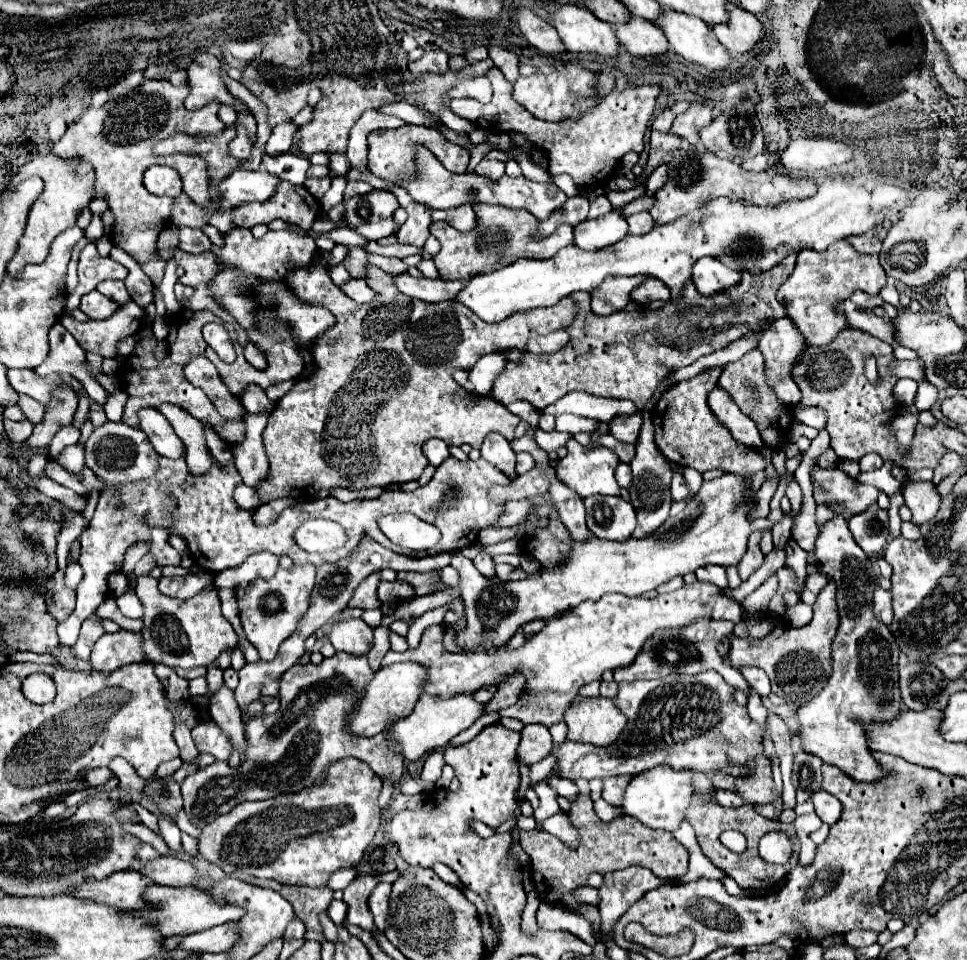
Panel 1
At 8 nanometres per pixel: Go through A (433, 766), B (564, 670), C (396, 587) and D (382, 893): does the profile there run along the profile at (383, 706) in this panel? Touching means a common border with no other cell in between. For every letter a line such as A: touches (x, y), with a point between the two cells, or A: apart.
A: apart
B: touches (415, 662)
C: apart
D: apart

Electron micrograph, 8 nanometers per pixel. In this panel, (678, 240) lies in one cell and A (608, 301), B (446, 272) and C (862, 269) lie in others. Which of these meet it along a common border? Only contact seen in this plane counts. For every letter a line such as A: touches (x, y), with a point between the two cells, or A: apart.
A: touches (620, 275)
B: touches (519, 259)
C: touches (820, 250)

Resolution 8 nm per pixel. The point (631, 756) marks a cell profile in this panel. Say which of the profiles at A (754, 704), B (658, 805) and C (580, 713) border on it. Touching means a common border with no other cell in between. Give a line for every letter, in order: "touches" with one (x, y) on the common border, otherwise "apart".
A: touches (753, 720)
B: touches (665, 763)
C: touches (618, 736)

